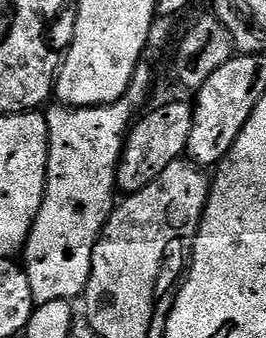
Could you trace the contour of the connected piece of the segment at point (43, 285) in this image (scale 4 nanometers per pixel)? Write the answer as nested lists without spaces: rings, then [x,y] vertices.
[[[139,61],[130,88],[116,103],[95,108],[55,104],[45,111],[49,132],[45,198],[22,251],[22,265],[36,306],[71,301],[86,291],[95,244],[116,206],[117,167],[126,133],[152,88],[154,74],[147,62]]]

